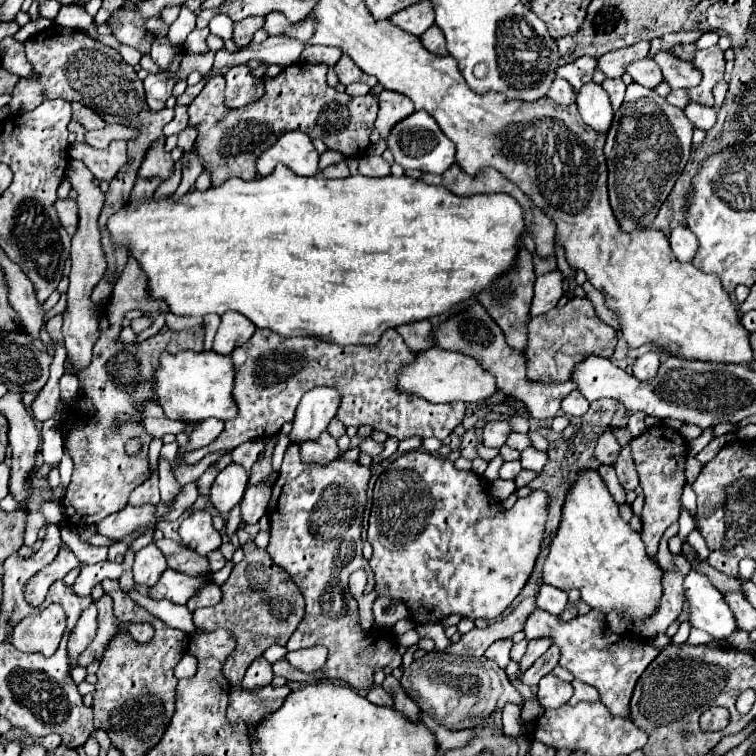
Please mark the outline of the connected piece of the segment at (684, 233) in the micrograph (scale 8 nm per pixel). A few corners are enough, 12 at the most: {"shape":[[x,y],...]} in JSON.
{"shape":[[687,226],[673,228],[671,250],[681,262],[691,262],[697,238]]}

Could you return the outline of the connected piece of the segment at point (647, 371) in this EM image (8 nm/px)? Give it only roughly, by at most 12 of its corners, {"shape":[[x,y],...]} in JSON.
{"shape":[[647,352],[635,360],[633,376],[649,380],[657,374],[661,358]]}

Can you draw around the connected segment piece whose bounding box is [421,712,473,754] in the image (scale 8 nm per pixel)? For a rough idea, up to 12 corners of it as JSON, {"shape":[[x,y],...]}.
{"shape":[[427,712],[421,720],[435,734],[439,754],[465,746],[473,730],[447,730]]}

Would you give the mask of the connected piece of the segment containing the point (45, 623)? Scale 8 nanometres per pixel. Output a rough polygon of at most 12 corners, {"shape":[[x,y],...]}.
{"shape":[[51,604],[13,628],[21,652],[51,656],[65,628],[65,614]]}

